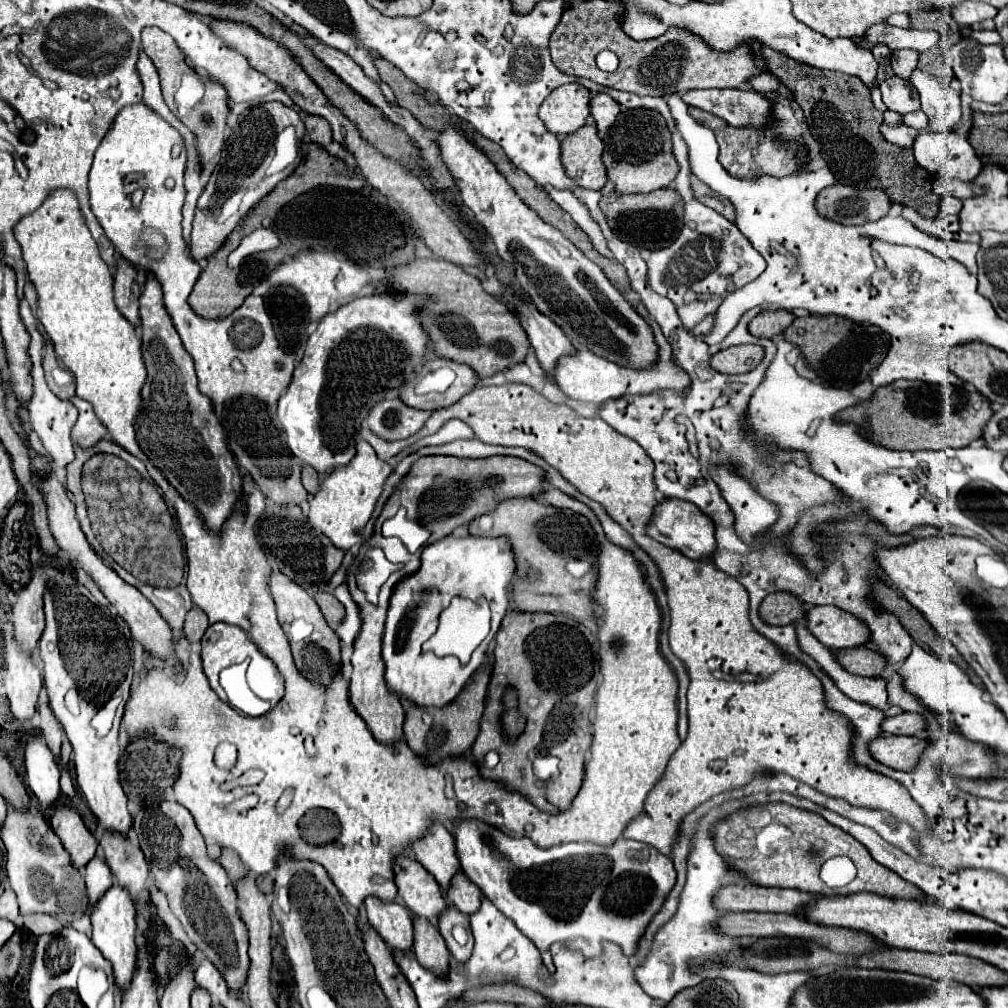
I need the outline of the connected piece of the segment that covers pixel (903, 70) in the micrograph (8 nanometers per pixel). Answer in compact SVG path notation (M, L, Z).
M912 49L896 51L891 58L895 75L902 79L910 79L910 73L916 69L916 65L918 65L918 51L912 51Z

